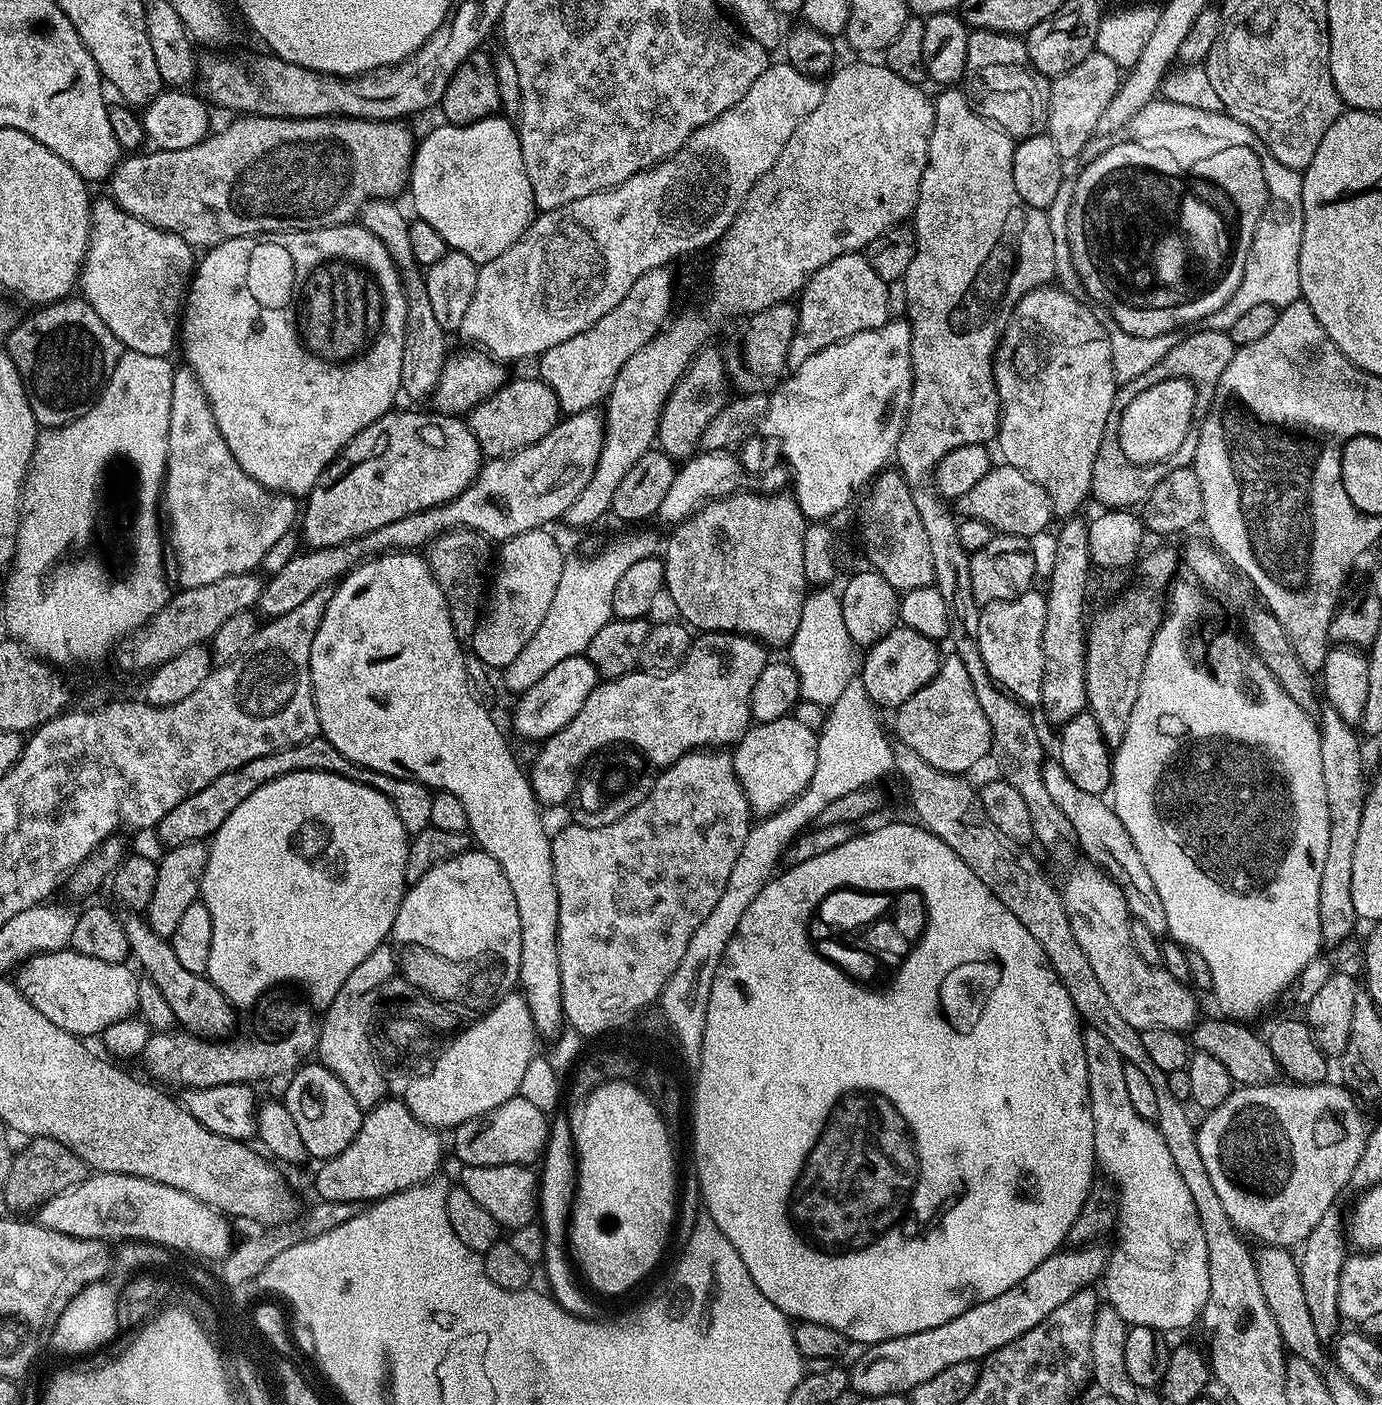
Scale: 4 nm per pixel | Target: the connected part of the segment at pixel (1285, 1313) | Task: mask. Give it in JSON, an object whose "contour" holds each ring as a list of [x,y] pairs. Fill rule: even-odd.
{"contour":[[[1263,1245],[1260,1252],[1257,1251],[1254,1264],[1258,1274],[1259,1286],[1262,1287],[1263,1297],[1266,1298],[1267,1308],[1278,1326],[1279,1336],[1284,1342],[1285,1349],[1291,1354],[1301,1357],[1304,1361],[1319,1363],[1322,1356],[1323,1345],[1316,1336],[1314,1323],[1310,1318],[1302,1282],[1300,1278],[1299,1263],[1289,1253],[1287,1247],[1281,1245]]]}

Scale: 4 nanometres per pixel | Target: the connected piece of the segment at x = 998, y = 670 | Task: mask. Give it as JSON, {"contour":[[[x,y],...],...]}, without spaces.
{"contour":[[[1029,590],[1012,600],[995,600],[983,605],[978,618],[978,650],[986,662],[986,670],[996,679],[997,684],[1025,706],[1036,706],[1040,702],[1040,683],[1044,673],[1042,654],[1042,630],[1046,626],[1046,600],[1043,591]]]}

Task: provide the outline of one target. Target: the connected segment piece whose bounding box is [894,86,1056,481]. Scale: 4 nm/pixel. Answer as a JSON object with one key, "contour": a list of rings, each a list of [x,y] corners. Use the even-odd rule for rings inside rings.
{"contour":[[[948,86],[939,97],[935,97],[936,113],[934,114],[934,130],[930,134],[930,146],[928,147],[928,165],[922,174],[922,182],[918,190],[918,202],[914,213],[914,231],[916,234],[916,253],[914,262],[910,262],[910,270],[906,270],[902,287],[904,287],[904,304],[908,307],[906,319],[910,338],[909,358],[912,360],[911,388],[908,391],[908,401],[904,414],[900,437],[896,443],[894,453],[895,463],[900,463],[899,471],[911,481],[920,479],[928,470],[950,450],[958,450],[962,446],[971,444],[989,443],[988,439],[997,435],[1000,426],[1000,397],[996,391],[996,377],[993,375],[994,357],[996,349],[1000,347],[1000,341],[1004,332],[1008,329],[1008,323],[1012,319],[1012,313],[1025,295],[1036,289],[1042,289],[1055,277],[1055,256],[1052,249],[1054,233],[1048,229],[1048,220],[1045,209],[1030,208],[1014,190],[1014,174],[1012,173],[1012,149],[1014,142],[1011,137],[1005,135],[995,124],[990,124],[982,119],[968,102],[968,97],[959,87]]]}

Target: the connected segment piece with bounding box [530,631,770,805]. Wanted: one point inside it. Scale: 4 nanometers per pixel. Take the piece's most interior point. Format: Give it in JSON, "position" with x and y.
{"position":[703,704]}

